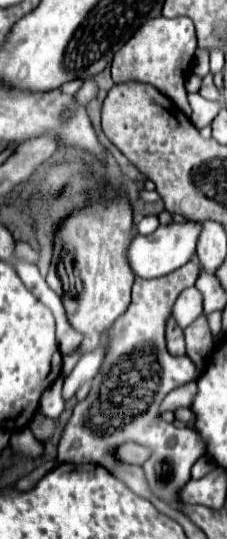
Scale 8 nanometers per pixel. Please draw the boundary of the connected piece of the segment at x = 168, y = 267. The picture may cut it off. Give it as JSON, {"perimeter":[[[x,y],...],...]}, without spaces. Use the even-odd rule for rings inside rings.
{"perimeter":[[[170,224],[170,226],[160,226],[150,236],[138,234],[126,252],[128,264],[134,272],[134,276],[138,276],[138,278],[160,278],[160,276],[174,272],[176,268],[184,266],[196,250],[196,236],[198,234],[200,234],[200,228],[196,228],[196,224]]]}

